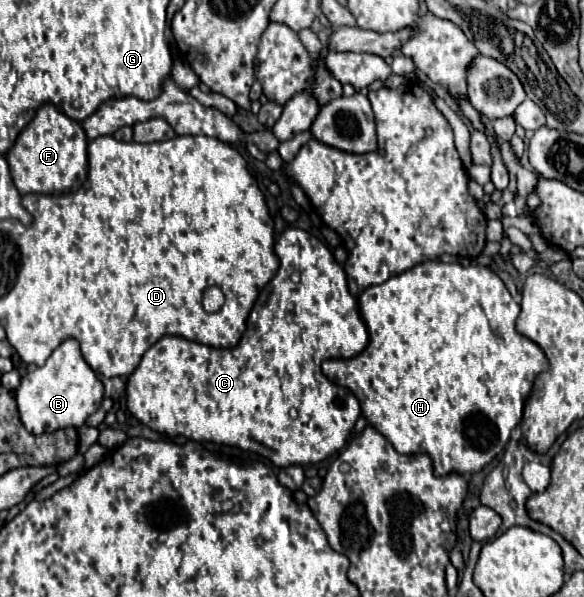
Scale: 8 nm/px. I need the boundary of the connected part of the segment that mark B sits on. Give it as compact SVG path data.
M66 339L64 343L60 343L48 357L46 365L32 367L20 379L20 387L16 389L20 421L34 435L40 435L42 431L56 431L70 425L82 427L88 415L98 411L102 399L104 399L104 385L84 361L76 339Z

